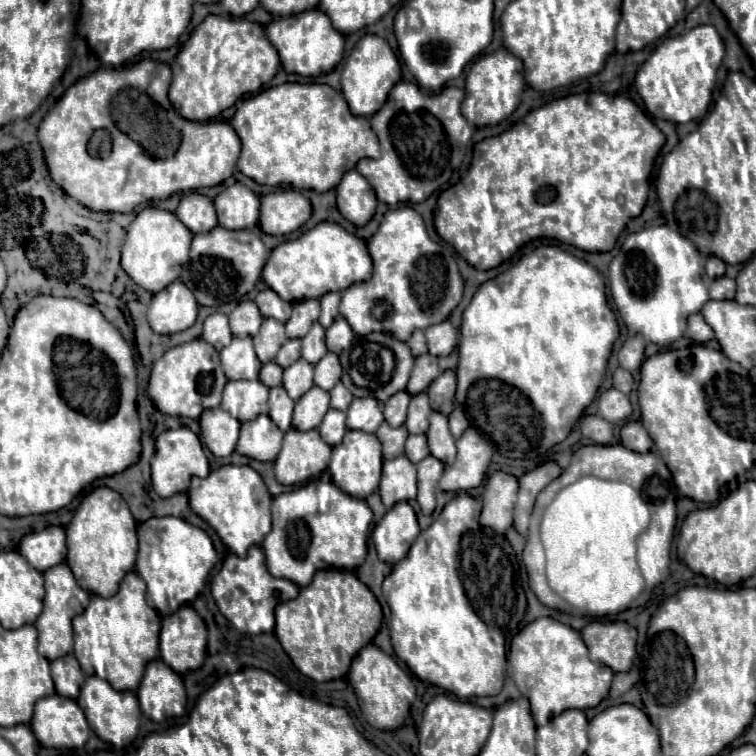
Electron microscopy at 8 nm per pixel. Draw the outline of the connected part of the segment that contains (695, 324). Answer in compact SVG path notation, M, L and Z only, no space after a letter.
M695 313L695 315L689 317L689 327L687 327L687 331L685 331L685 337L691 339L691 341L695 341L695 343L705 343L705 341L713 339L713 331L711 331L711 327L703 321L703 315Z

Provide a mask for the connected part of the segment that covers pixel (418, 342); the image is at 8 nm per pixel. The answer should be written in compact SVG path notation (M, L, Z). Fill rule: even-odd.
M413 331L413 335L407 339L409 349L413 351L413 355L423 355L427 353L427 343L425 343L425 333L423 331Z

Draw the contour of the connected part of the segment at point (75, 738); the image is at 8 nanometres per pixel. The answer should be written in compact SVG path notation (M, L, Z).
M57 693L37 701L31 729L41 746L55 749L83 747L91 735L81 707Z

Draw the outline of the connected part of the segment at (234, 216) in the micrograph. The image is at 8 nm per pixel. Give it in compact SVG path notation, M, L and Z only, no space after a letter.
M235 183L215 197L215 209L225 229L249 229L259 219L259 197L247 185Z

